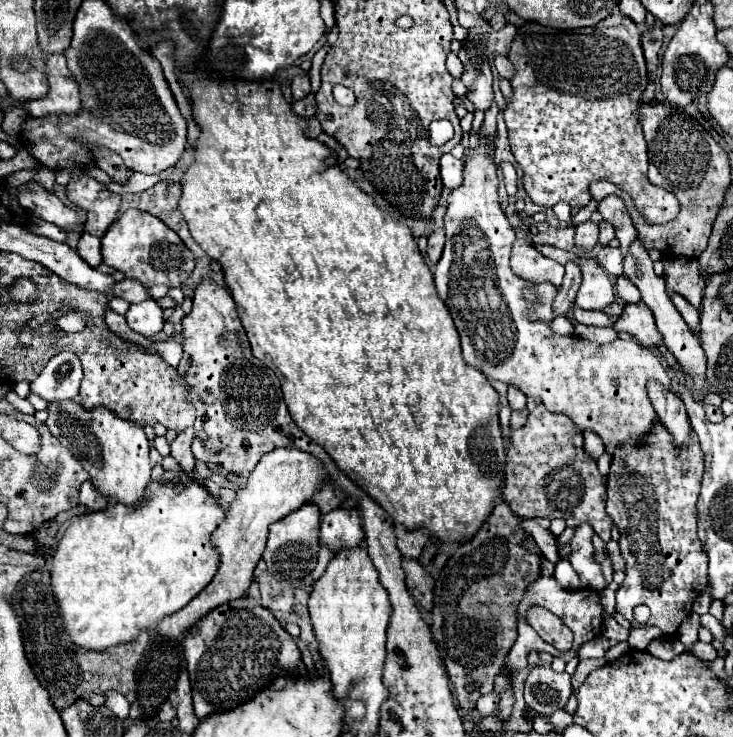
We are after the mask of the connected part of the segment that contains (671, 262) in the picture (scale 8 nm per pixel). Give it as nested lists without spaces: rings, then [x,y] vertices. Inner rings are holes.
[[[664,258],[664,280],[672,292],[682,294],[694,308],[702,302],[702,278],[698,274],[698,262],[686,258]]]

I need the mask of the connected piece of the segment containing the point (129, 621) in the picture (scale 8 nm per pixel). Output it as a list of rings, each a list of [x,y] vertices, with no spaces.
[[[164,472],[162,482],[148,484],[148,502],[136,510],[112,504],[68,526],[52,554],[52,592],[60,610],[62,626],[70,640],[86,650],[100,652],[132,642],[140,632],[152,630],[162,618],[186,606],[216,574],[218,554],[210,546],[210,534],[224,520],[218,502],[198,484],[176,484],[178,476]]]

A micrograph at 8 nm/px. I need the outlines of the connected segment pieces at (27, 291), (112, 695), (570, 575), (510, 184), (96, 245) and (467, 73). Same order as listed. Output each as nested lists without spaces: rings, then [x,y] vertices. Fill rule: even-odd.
[[[18,278],[10,286],[8,294],[10,294],[12,302],[16,302],[16,304],[22,304],[22,302],[32,304],[38,298],[38,286],[34,286],[34,282],[30,282],[30,278],[26,278],[26,280],[24,278]]]
[[[110,690],[106,696],[108,696],[108,698],[106,698],[106,706],[108,706],[118,718],[122,718],[122,720],[128,718],[128,710],[130,710],[128,700],[126,700],[120,692],[116,692],[116,690],[114,690],[114,692]]]
[[[560,560],[556,564],[556,570],[554,570],[554,578],[558,580],[558,584],[562,588],[568,588],[568,590],[578,590],[580,588],[580,578],[576,574],[576,570],[572,568],[572,564],[568,560]]]
[[[504,162],[502,172],[504,172],[504,182],[506,182],[508,196],[516,196],[518,188],[516,188],[516,170],[514,170],[514,166],[510,162]]]
[[[86,232],[80,236],[76,252],[78,252],[92,268],[96,268],[96,266],[102,262],[102,256],[100,256],[100,238],[90,236],[90,234],[86,234]]]
[[[468,36],[462,42],[458,52],[460,62],[464,64],[464,72],[460,80],[466,86],[466,98],[472,102],[474,110],[486,112],[492,106],[492,72],[488,64],[488,50],[484,36]]]

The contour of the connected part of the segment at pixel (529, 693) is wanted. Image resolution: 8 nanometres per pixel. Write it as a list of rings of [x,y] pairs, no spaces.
[[[534,666],[528,674],[524,700],[538,714],[550,716],[556,710],[562,710],[572,694],[570,674],[554,672],[550,666]]]

